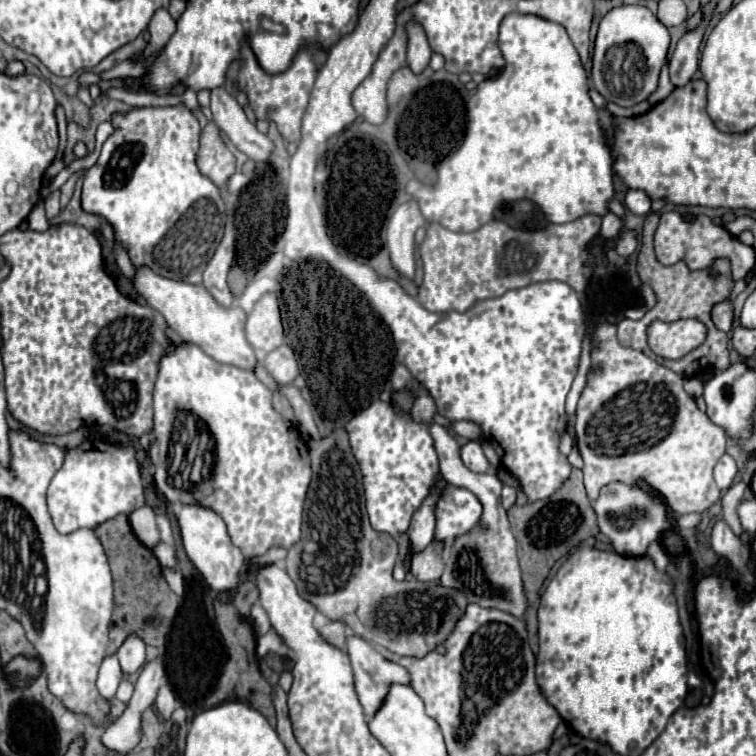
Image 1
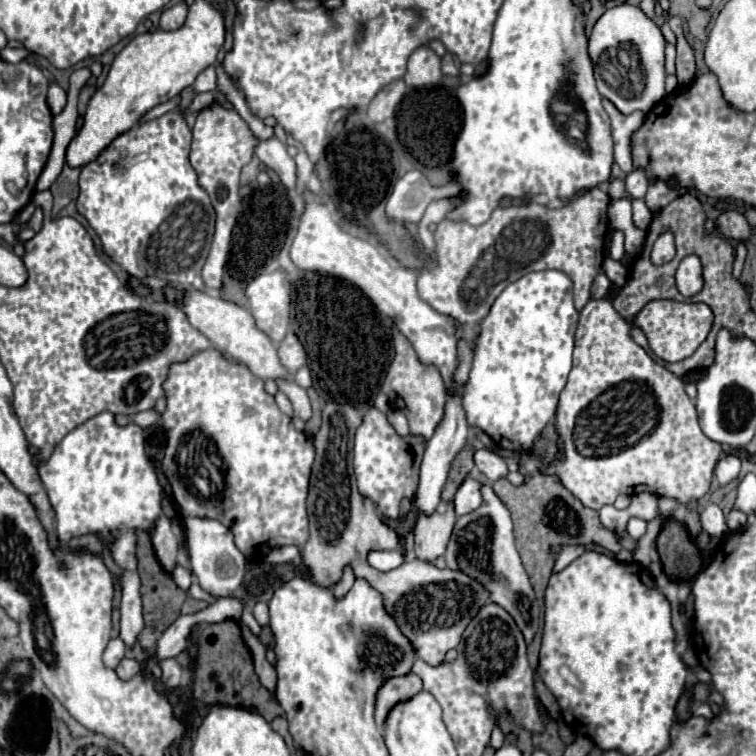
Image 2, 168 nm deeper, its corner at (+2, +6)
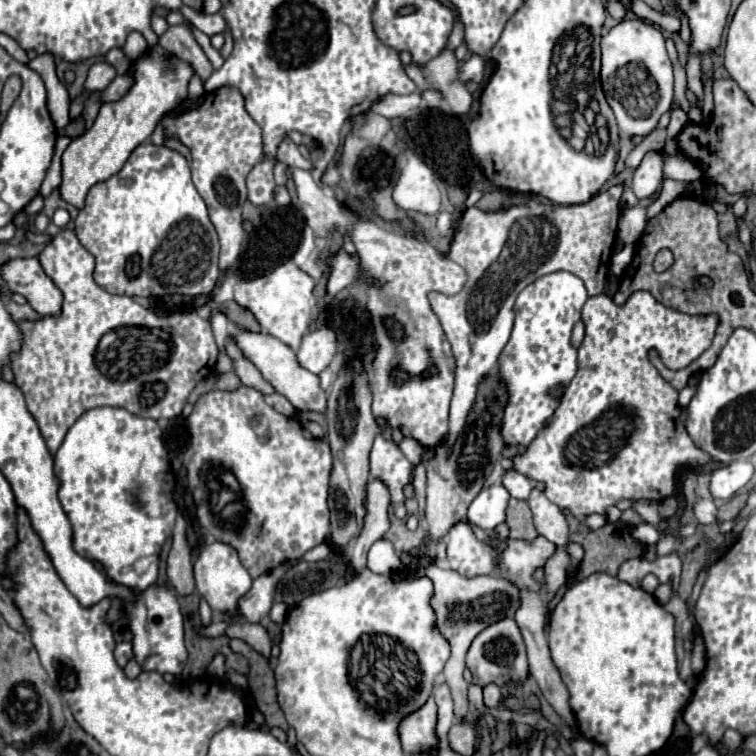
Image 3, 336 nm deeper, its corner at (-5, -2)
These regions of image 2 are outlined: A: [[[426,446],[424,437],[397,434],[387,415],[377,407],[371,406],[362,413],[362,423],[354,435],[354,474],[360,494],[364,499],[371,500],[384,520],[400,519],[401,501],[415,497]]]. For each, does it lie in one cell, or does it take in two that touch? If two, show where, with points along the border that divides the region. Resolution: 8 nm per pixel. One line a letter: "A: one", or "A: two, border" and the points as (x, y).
A: one

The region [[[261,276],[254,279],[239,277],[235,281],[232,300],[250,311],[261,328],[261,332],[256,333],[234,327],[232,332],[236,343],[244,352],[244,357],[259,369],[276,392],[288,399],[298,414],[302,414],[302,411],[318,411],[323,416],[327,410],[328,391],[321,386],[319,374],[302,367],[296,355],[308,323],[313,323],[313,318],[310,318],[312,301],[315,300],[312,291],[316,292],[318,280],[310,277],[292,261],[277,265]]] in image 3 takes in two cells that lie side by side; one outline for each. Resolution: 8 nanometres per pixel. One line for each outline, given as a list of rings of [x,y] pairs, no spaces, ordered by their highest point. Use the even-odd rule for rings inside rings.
[[[292,261],[277,265],[272,271],[261,276],[254,279],[239,277],[235,281],[231,298],[254,315],[261,332],[272,335],[297,352],[308,329],[308,323],[313,323],[313,318],[310,318],[312,301],[315,300],[312,291],[316,292],[318,280],[310,277]]]
[[[234,327],[232,332],[235,335],[238,347],[244,352],[244,357],[249,359],[259,369],[263,378],[272,384],[276,392],[288,399],[292,406],[296,408],[298,414],[302,414],[302,411],[318,411],[320,416],[326,414],[328,391],[321,386],[319,374],[311,373],[300,365],[294,350],[264,332],[244,331],[237,327]]]

